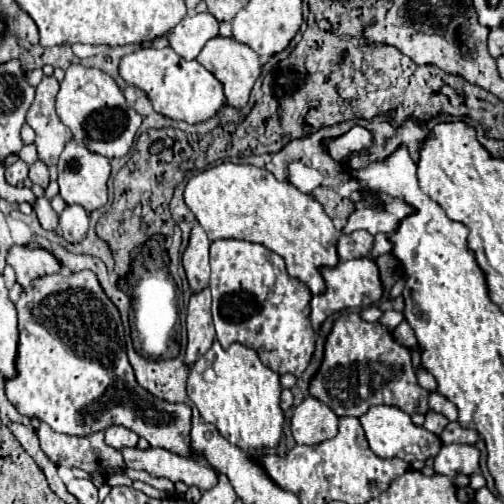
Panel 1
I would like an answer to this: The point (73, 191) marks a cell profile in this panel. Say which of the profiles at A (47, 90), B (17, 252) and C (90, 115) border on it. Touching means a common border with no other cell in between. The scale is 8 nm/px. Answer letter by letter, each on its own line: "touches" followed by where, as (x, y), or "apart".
A: touches (63, 150)
B: apart
C: touches (90, 149)

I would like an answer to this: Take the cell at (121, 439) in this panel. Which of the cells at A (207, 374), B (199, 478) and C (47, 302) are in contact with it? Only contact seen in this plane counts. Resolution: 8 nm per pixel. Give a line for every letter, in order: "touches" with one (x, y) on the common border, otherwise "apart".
A: apart
B: touches (127, 446)
C: touches (123, 427)

